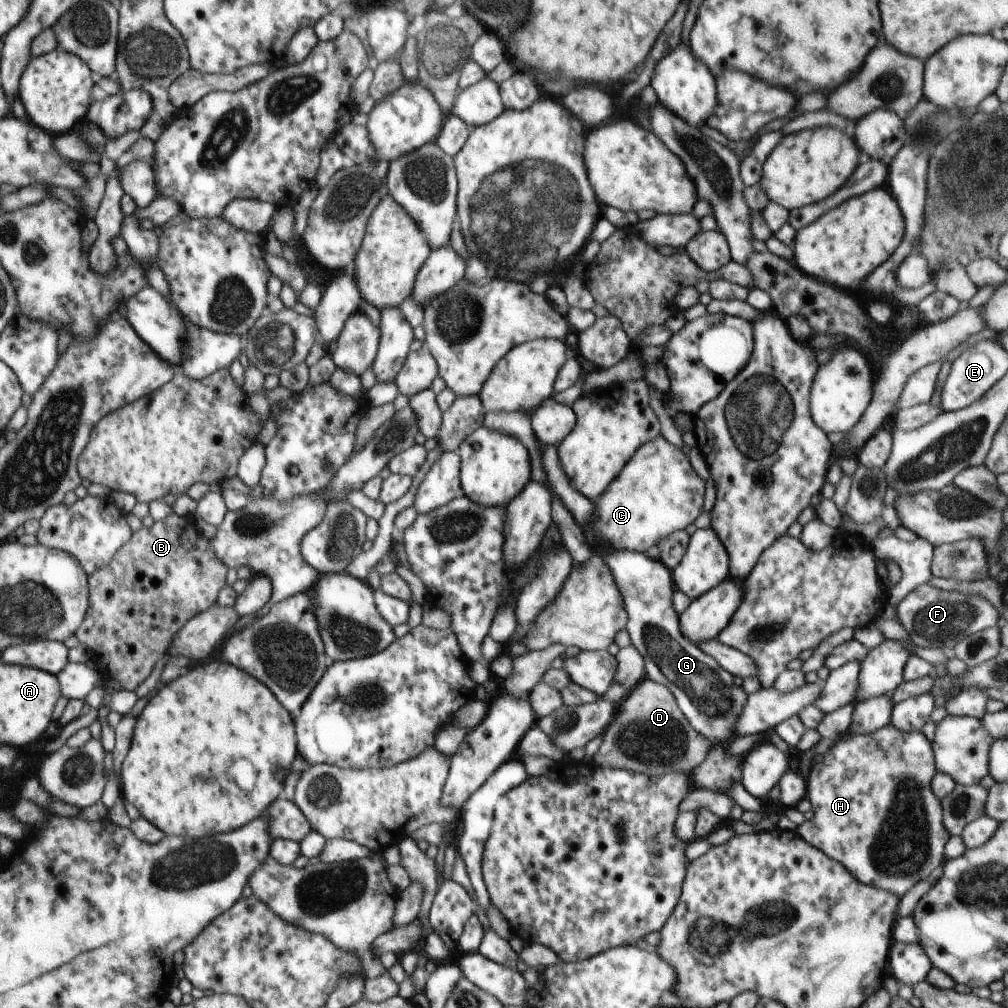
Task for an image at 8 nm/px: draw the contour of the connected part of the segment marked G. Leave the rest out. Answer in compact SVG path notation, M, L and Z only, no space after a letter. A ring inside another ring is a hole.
M594 547L594 552L598 553L610 567L620 594L623 596L627 612L625 628L630 635L631 643L644 658L646 676L667 686L668 690L672 691L680 710L702 736L709 738L712 742L730 743L734 739L735 722L740 716L748 695L735 686L734 675L724 670L712 655L707 655L698 645L690 642L681 633L679 614L672 607L672 594L676 589L671 570L662 561L650 559L644 553L622 549L610 552L610 548L612 547Z

